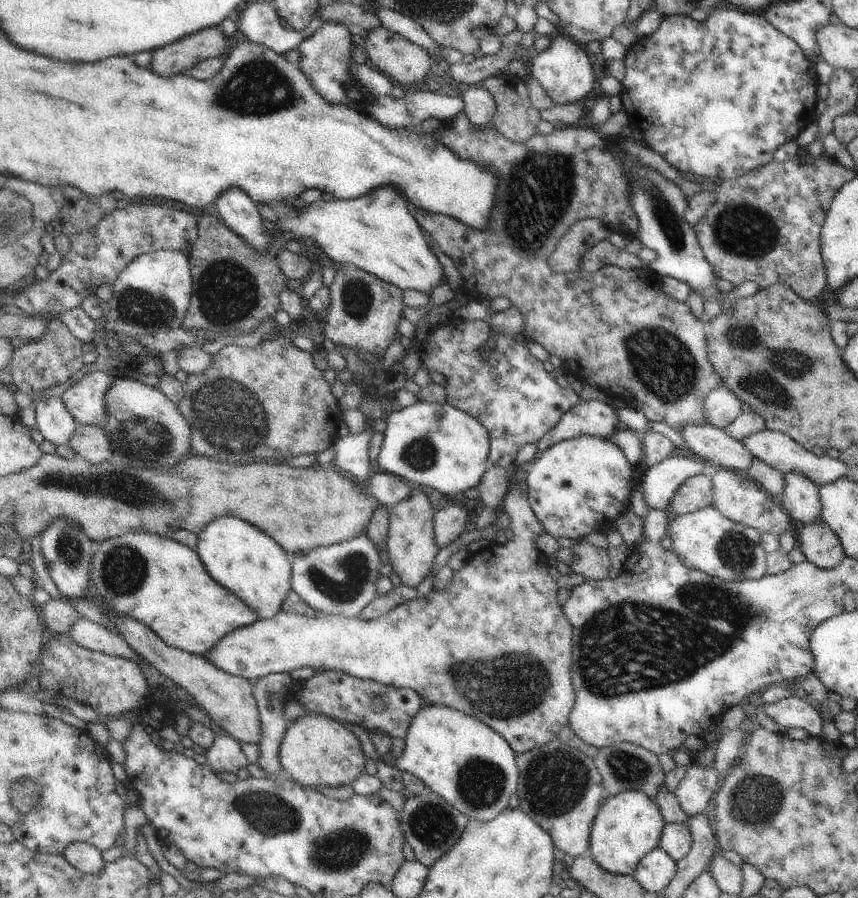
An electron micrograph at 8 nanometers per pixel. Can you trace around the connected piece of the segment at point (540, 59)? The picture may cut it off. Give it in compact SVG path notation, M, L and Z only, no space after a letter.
M557 30L548 48L528 63L529 72L540 82L546 94L557 104L582 103L584 98L594 90L597 73L593 71L588 53L584 46L571 40Z

